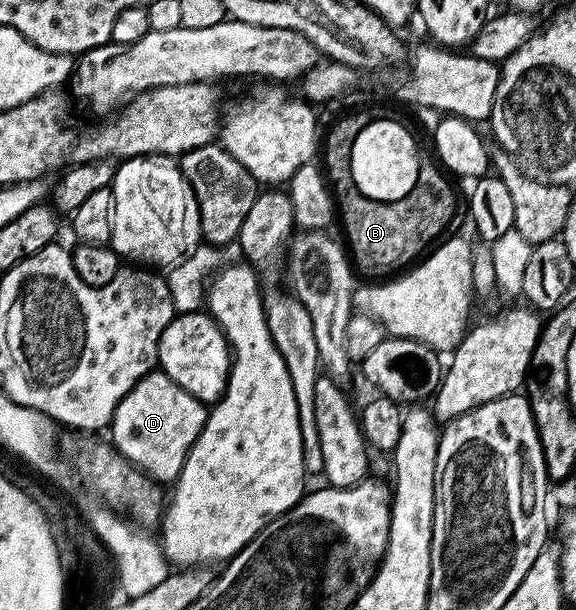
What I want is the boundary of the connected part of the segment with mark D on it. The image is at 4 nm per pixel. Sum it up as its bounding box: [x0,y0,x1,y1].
[111,373,207,483]

